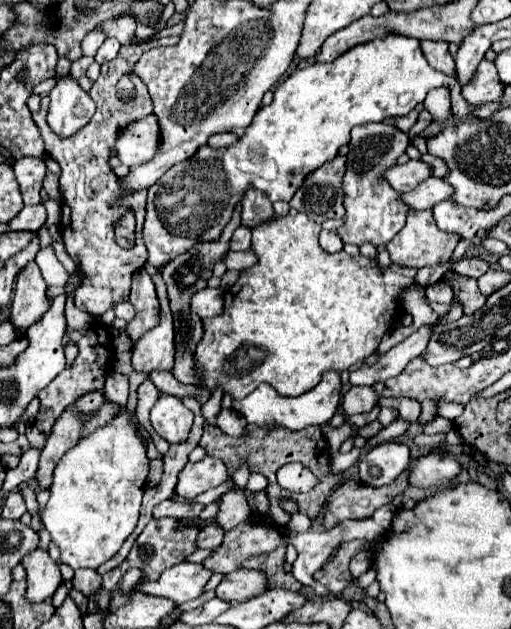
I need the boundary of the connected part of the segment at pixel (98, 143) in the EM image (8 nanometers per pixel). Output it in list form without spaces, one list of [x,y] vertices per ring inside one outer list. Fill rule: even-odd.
[[[139,44],[139,46],[121,46],[115,60],[101,66],[101,76],[95,80],[91,88],[91,98],[97,104],[95,116],[89,120],[89,126],[85,124],[81,130],[77,130],[73,136],[57,136],[47,120],[47,108],[49,108],[49,96],[41,98],[41,112],[33,114],[33,120],[41,128],[45,150],[47,154],[59,162],[63,174],[59,178],[61,194],[63,194],[63,206],[61,206],[61,234],[67,246],[69,256],[75,260],[77,268],[85,274],[85,282],[75,292],[75,306],[95,318],[103,316],[107,310],[115,308],[115,304],[127,302],[129,296],[129,284],[133,278],[133,272],[141,270],[147,260],[147,250],[141,240],[141,226],[145,218],[145,200],[147,190],[141,192],[125,192],[121,188],[121,178],[113,172],[109,166],[109,156],[115,156],[113,152],[113,140],[117,140],[117,132],[125,128],[125,124],[131,124],[133,120],[141,120],[149,114],[153,114],[153,102],[149,96],[149,90],[145,88],[145,82],[139,80],[139,76],[133,74],[133,64],[137,64],[139,56],[147,52],[153,44]],[[129,76],[135,86],[135,94],[131,100],[117,98],[117,82]],[[127,210],[135,210],[137,216],[137,234],[135,246],[131,250],[123,250],[115,246],[115,238],[111,234],[111,226],[119,216]]]

